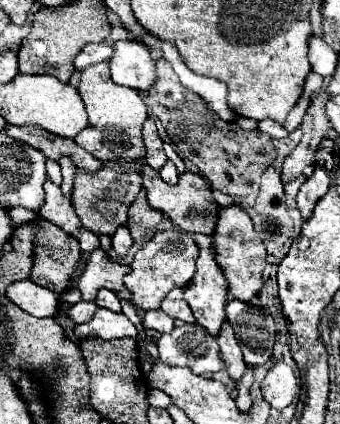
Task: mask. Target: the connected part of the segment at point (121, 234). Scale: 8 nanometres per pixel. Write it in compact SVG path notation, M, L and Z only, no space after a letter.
M119 226L119 228L115 230L115 234L111 236L111 242L113 242L115 252L117 252L119 256L125 256L127 250L131 248L131 244L133 244L133 238L131 238L127 226Z

